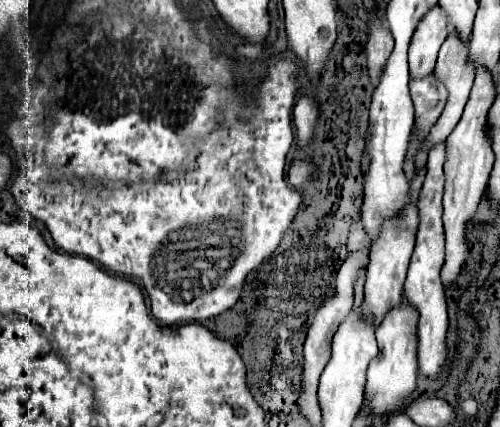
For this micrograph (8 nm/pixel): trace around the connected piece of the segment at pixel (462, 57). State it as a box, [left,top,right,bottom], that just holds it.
[404,32,474,178]

